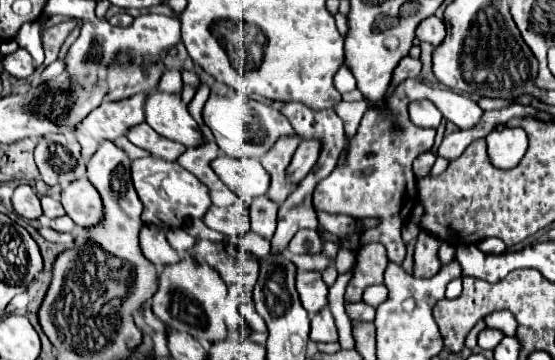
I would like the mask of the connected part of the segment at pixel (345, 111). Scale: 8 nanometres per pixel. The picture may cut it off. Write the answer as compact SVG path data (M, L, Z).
M340 102L334 110L336 114L344 120L344 130L346 130L346 138L350 140L356 130L358 130L358 124L366 112L366 102Z

